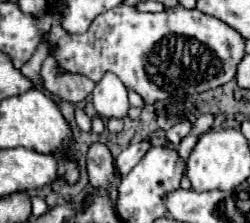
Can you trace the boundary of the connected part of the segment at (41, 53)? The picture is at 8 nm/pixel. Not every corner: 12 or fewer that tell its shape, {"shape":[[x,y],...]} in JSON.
{"shape":[[40,45],[24,67],[36,89],[42,87],[40,67],[48,57],[48,45]]}

